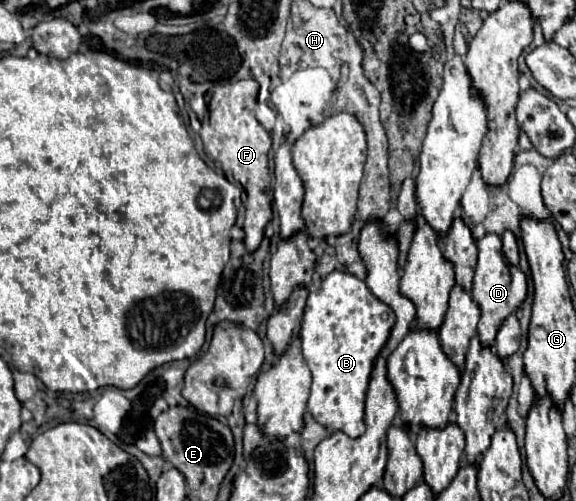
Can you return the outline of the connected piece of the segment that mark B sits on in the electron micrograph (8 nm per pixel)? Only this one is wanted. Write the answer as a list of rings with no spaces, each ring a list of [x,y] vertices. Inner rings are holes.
[[[335,270],[321,280],[319,290],[309,292],[299,330],[303,358],[313,376],[307,410],[329,432],[343,430],[351,438],[363,434],[363,402],[369,374],[393,324],[393,310],[375,298],[363,280],[349,272]]]

